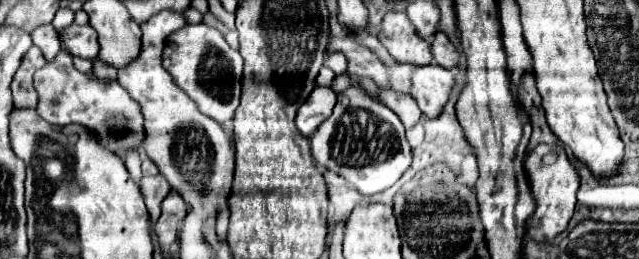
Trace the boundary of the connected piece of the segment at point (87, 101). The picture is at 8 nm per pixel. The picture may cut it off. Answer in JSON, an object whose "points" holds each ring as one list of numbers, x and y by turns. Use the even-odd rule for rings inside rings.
{"points":[[63,51,55,57,53,63,47,63,35,73,35,89,39,93,37,111,45,121,53,125,85,125,97,131,101,143,117,155,123,155,127,147,139,147,143,141,143,117,139,105,129,97,129,93,119,87,117,81,105,83,95,75,79,73,71,63,71,55]]}

